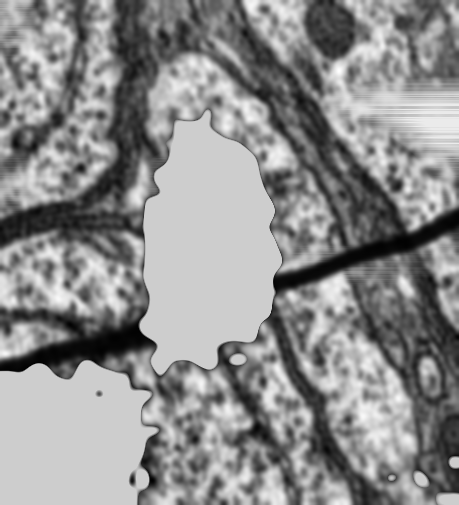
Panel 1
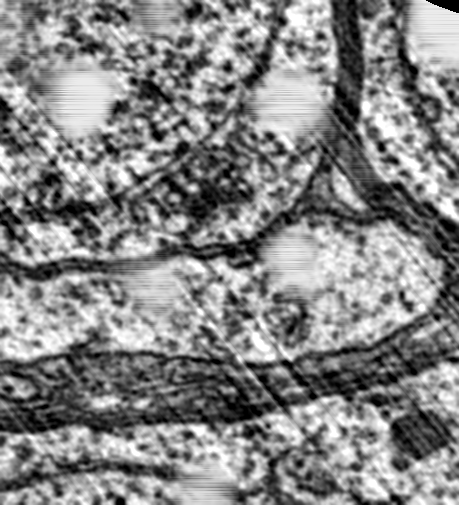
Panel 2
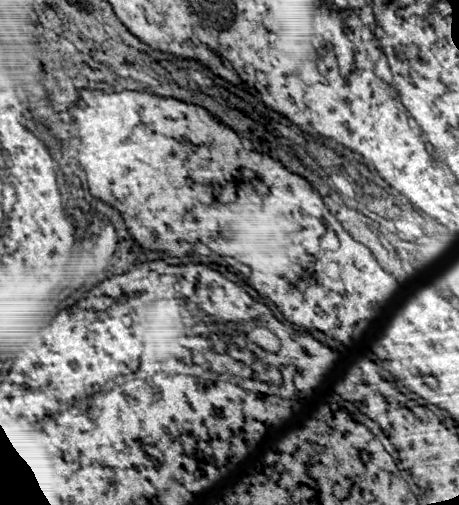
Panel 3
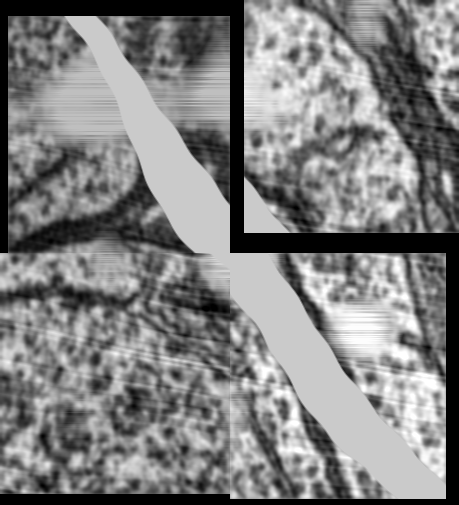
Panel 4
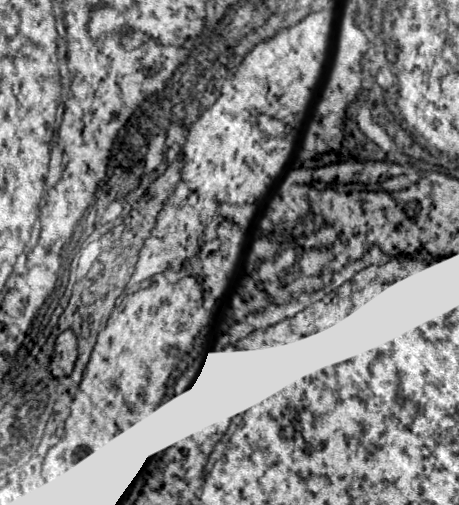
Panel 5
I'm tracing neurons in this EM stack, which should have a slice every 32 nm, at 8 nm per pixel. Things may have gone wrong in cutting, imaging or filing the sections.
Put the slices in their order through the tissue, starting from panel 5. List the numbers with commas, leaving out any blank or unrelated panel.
5, 4, 3, 2, 1

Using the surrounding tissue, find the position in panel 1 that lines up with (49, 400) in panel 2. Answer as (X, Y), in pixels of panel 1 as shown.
(428, 341)

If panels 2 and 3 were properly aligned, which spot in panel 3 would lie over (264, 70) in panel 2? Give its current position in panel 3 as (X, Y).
(93, 387)

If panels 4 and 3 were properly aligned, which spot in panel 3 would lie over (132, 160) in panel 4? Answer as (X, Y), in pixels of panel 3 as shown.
(54, 220)

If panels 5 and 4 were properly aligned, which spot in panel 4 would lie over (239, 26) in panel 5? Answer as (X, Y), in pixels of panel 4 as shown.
(383, 41)

